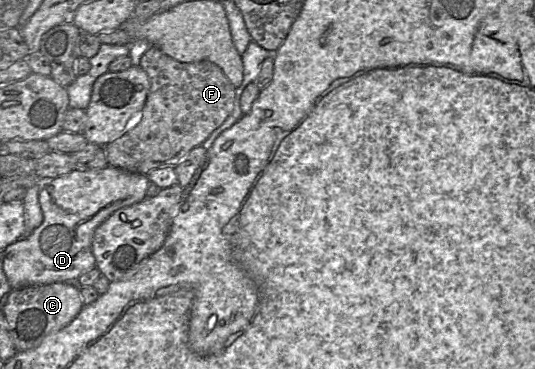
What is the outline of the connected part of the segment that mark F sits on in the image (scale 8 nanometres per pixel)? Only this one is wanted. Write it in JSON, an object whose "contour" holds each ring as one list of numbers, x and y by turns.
{"contour":[[151,46,143,54,139,65,150,81,145,105,136,122,121,137,105,146,105,154,108,166,147,175,157,168,174,168,193,148,200,146,232,112,236,88,216,64,210,61,179,62,155,46]]}

